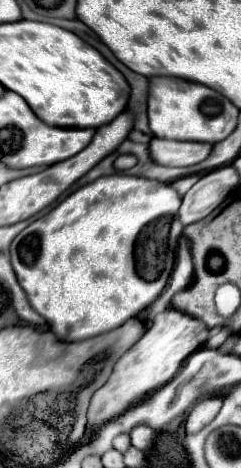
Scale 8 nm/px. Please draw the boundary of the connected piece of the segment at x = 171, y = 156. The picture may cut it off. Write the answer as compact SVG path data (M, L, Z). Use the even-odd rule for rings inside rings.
M153 137L149 143L151 159L159 165L169 167L189 167L201 163L213 145L209 143L185 143L185 141L169 141Z

